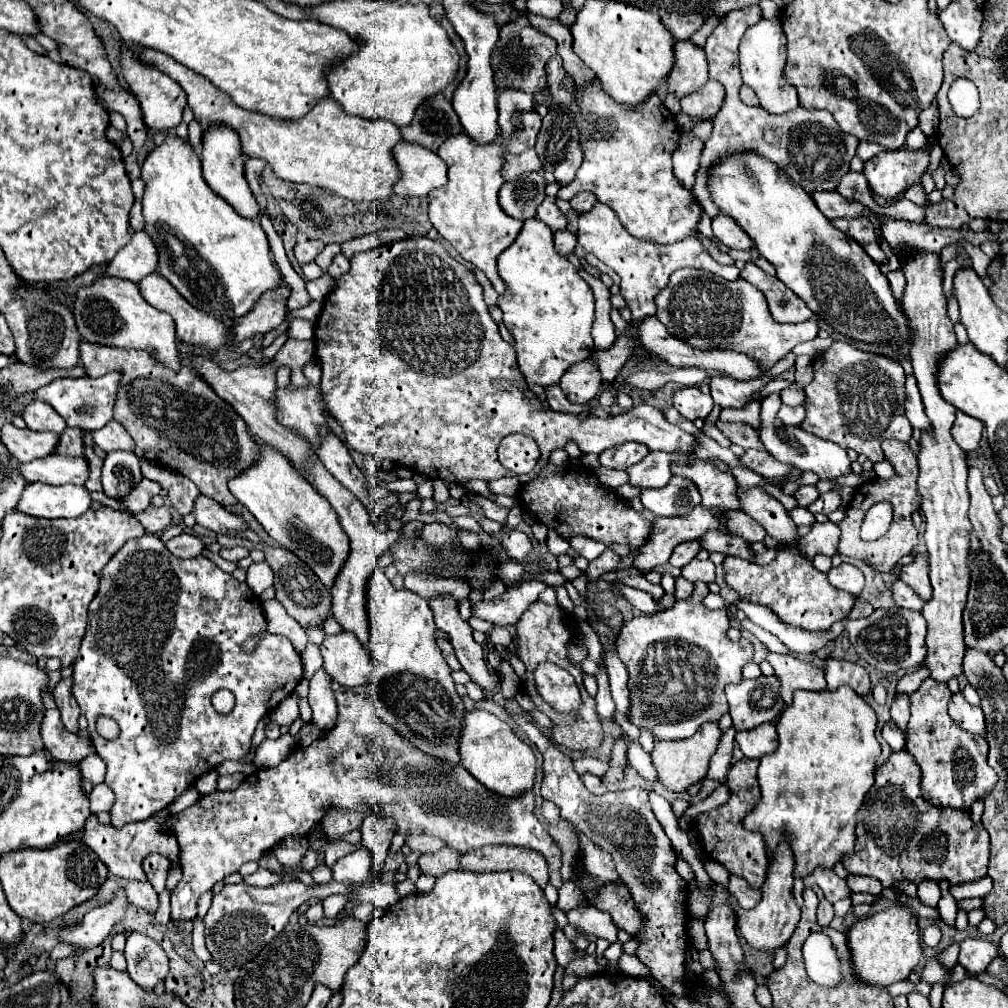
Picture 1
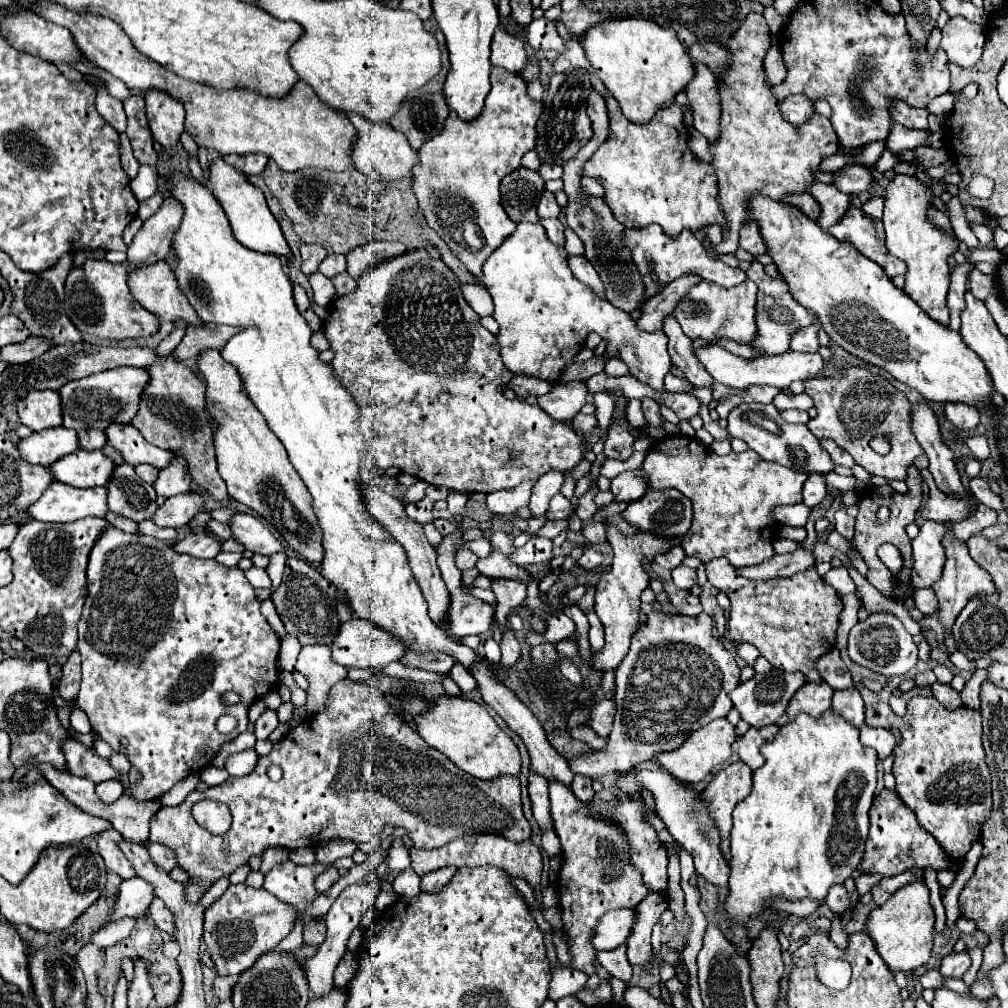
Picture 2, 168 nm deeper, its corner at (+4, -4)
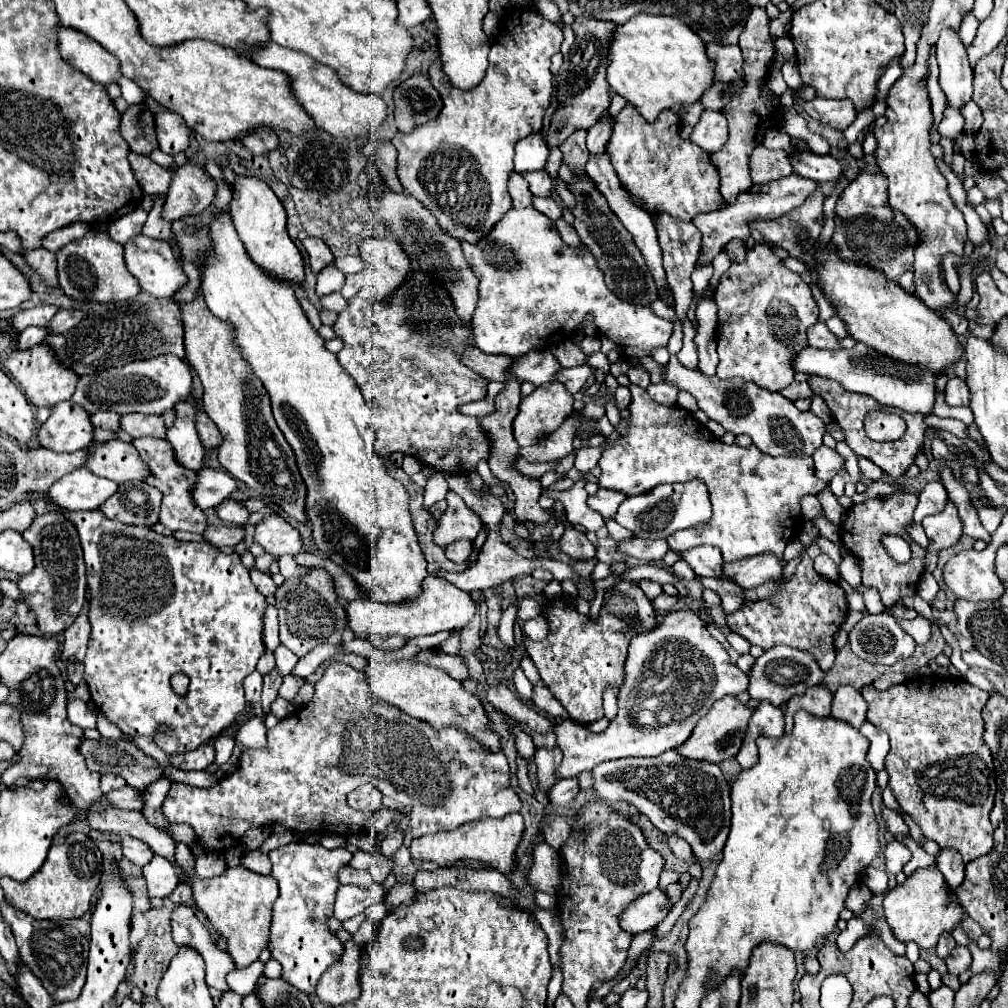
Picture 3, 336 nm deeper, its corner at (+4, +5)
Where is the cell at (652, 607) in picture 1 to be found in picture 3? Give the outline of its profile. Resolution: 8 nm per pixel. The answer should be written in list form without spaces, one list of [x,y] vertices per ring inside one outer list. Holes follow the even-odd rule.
[[[663,592],[652,602],[655,609],[669,611],[674,605],[677,604],[678,598],[676,596],[671,596]]]

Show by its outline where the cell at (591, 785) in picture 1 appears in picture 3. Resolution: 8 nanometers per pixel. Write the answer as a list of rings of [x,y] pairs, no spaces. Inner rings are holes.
[[[574,777],[574,779],[560,779],[550,789],[550,803],[558,805],[558,807],[568,807],[570,801],[578,795],[578,791],[580,791],[578,777]]]

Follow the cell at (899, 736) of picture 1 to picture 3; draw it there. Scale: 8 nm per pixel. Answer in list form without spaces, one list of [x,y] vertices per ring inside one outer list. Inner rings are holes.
[[[868,721],[860,727],[860,733],[870,741],[870,749],[868,749],[870,765],[874,767],[874,771],[880,771],[884,767],[884,759],[886,759],[888,749],[890,749],[888,735],[882,729],[878,729],[872,723],[868,723]]]

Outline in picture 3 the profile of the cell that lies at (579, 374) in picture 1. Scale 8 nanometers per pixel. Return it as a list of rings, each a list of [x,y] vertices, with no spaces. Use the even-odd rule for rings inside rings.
[[[544,383],[522,399],[514,419],[514,437],[520,447],[534,445],[544,433],[552,433],[572,413],[574,397],[562,383]]]

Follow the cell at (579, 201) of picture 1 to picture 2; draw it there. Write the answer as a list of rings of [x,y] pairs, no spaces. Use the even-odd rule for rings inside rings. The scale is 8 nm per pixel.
[[[582,178],[582,190],[590,192],[590,194],[596,194],[596,196],[604,194],[604,188],[596,178]]]

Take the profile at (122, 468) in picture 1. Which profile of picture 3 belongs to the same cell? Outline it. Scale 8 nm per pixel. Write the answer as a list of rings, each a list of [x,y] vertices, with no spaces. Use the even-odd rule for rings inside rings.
[[[122,483],[118,491],[102,503],[100,511],[116,521],[128,525],[150,527],[158,521],[158,507],[162,503],[162,493],[158,489],[138,489],[138,485]]]

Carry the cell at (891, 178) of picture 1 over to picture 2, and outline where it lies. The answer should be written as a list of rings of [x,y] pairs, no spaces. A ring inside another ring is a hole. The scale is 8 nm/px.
[[[862,164],[844,166],[842,170],[836,170],[832,176],[834,176],[832,184],[834,184],[836,188],[840,188],[840,192],[844,192],[844,194],[864,192],[864,190],[868,190],[870,184],[874,182],[870,170],[868,170],[866,166],[862,166]]]

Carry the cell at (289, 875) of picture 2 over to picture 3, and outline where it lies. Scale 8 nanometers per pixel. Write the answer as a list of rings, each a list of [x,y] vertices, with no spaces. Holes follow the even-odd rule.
[[[302,841],[288,843],[270,851],[272,877],[278,881],[280,887],[280,895],[274,903],[270,951],[284,969],[282,977],[310,997],[314,997],[314,987],[320,975],[336,961],[340,961],[344,953],[342,943],[324,923],[332,917],[332,907],[340,887],[338,869],[342,865],[348,865],[350,859],[352,853],[344,847],[328,851],[322,847],[316,849],[316,845]]]

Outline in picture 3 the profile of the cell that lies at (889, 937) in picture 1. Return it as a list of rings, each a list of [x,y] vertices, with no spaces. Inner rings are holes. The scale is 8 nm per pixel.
[[[926,867],[914,871],[902,885],[896,885],[884,895],[884,917],[902,943],[916,943],[920,949],[932,949],[938,943],[942,931],[952,931],[954,925],[962,921],[964,909],[948,901],[946,879],[936,867]]]

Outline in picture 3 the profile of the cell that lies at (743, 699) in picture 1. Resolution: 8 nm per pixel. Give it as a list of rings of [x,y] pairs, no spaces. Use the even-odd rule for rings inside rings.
[[[778,645],[772,647],[770,651],[764,651],[764,655],[756,659],[748,677],[750,677],[748,685],[750,697],[756,701],[770,701],[774,707],[782,707],[790,697],[802,695],[808,687],[822,683],[822,671],[812,659],[812,655],[786,645]]]

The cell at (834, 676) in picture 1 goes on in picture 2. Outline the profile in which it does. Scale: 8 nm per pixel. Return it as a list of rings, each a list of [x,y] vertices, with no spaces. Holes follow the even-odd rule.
[[[852,686],[846,690],[836,690],[832,698],[834,714],[850,722],[852,726],[860,728],[864,724],[864,702],[860,698],[860,692]]]

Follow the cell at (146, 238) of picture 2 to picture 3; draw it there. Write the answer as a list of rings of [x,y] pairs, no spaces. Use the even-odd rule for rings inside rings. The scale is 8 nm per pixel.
[[[186,163],[174,171],[170,189],[166,193],[162,219],[176,221],[202,213],[214,199],[216,183],[208,177],[202,165]]]

